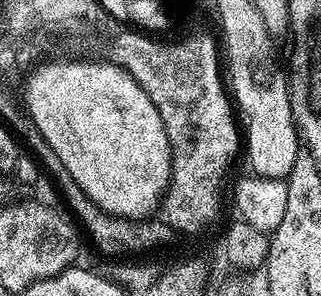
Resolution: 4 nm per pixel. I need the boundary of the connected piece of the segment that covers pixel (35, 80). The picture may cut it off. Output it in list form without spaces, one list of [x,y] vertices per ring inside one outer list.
[[[50,63],[52,64],[46,68],[40,66],[31,73],[33,76],[24,92],[28,99],[28,119],[42,134],[42,138],[46,138],[50,150],[58,154],[62,166],[70,170],[70,178],[82,186],[85,194],[99,208],[127,220],[151,217],[159,209],[172,177],[170,142],[154,103],[147,97],[146,91],[142,90],[142,86],[132,80],[131,74],[114,63]]]

